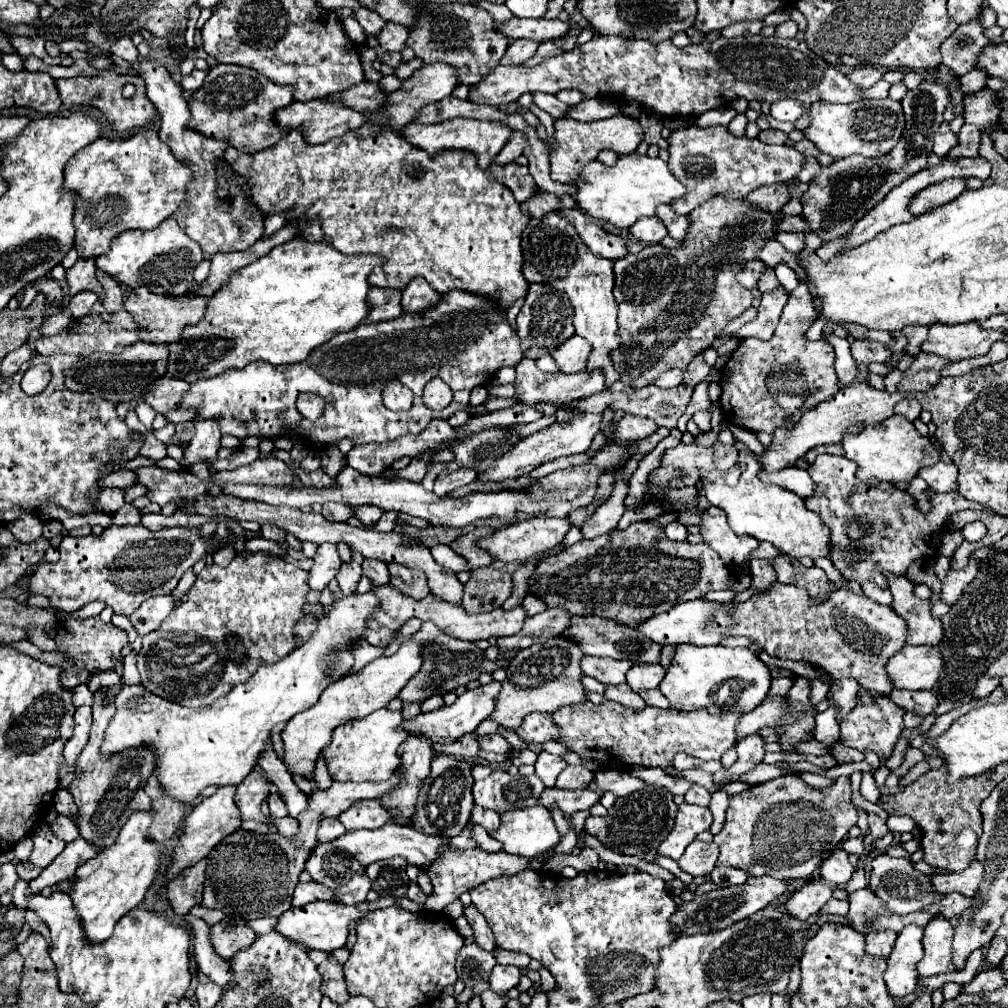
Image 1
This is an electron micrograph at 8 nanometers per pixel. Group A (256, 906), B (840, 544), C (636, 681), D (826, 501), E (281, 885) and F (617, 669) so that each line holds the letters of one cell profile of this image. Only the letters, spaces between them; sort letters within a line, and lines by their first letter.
A E
B D
C
F

